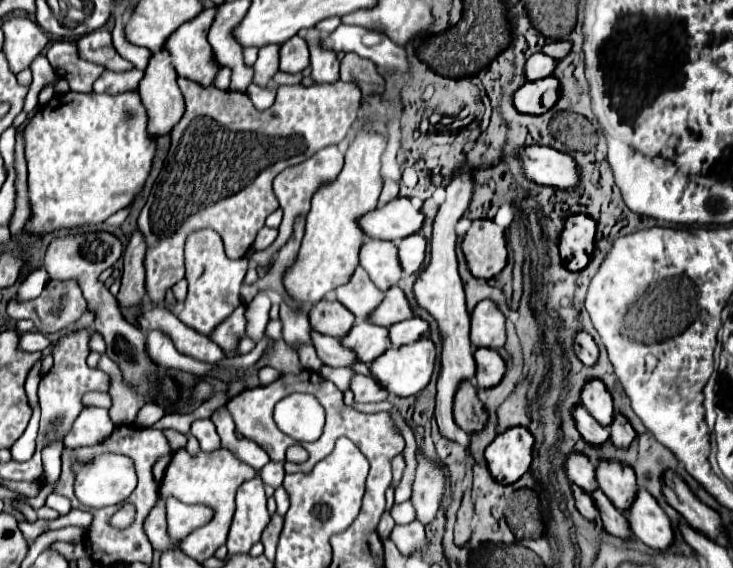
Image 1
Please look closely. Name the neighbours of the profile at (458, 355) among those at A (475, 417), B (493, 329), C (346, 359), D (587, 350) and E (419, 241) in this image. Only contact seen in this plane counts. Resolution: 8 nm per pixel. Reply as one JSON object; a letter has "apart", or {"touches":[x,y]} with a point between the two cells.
{"A":{"touches":[453,402]},"B":{"touches":[470,329]},"C":"apart","D":"apart","E":{"touches":[423,268]}}

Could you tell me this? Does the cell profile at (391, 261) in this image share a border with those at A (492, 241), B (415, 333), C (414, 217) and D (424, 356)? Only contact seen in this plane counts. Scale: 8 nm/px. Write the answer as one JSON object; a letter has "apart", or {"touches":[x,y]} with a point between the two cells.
{"A":"apart","B":"apart","C":{"touches":[383,239]},"D":"apart"}

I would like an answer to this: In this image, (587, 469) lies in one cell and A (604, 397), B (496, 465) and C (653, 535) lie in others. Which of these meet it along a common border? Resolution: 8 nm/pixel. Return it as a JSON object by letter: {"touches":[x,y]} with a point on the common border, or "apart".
{"A":"apart","B":"apart","C":"apart"}

